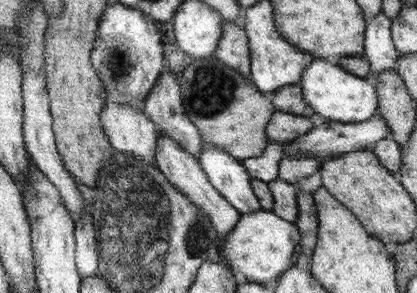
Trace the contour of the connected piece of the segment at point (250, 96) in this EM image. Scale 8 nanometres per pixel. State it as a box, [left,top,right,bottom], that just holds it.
[181,54,276,160]

